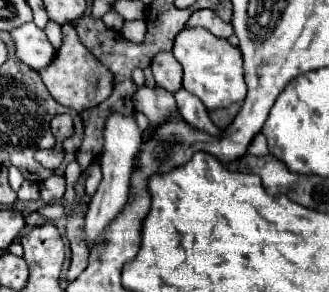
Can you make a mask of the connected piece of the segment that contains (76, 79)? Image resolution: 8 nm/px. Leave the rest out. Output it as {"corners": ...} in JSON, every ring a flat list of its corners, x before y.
{"corners":[[62,25,62,33,64,43,58,49,54,65,50,65,46,71,40,71,40,75,46,83,46,89,50,91,50,95,54,95,54,99,58,99,58,103,74,109,76,113,82,113,86,107,92,109,110,97,114,87,114,75,106,67,102,67,102,63,98,63,98,59,90,51,86,51,86,47,76,35,74,25]]}

